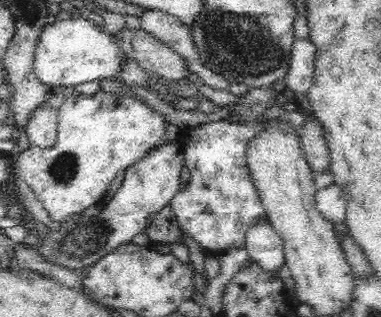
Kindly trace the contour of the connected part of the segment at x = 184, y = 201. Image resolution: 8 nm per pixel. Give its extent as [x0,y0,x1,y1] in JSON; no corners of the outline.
[170,119,266,255]

